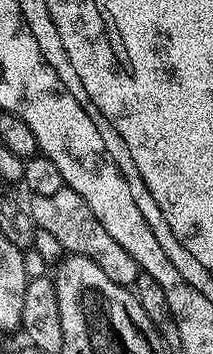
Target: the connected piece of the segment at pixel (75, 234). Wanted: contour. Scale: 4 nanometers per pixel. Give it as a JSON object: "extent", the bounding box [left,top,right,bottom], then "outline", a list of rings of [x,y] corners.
{"extent":[30,186,142,288],"outline":[[[64,186],[58,189],[58,193],[31,196],[30,210],[37,227],[46,229],[65,252],[90,257],[90,261],[94,261],[94,265],[98,265],[98,269],[102,269],[102,273],[106,273],[110,281],[131,288],[136,278],[142,274],[134,257],[130,257],[130,253],[126,253],[126,249],[122,249],[122,245],[118,245],[118,241],[114,241],[114,237],[110,237],[106,229],[102,229],[102,221],[94,217],[90,205],[86,205],[86,201],[82,201],[82,197],[74,193],[74,189]]]}

